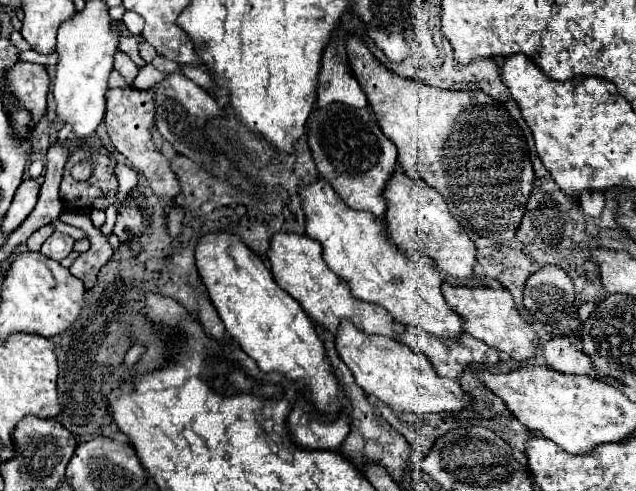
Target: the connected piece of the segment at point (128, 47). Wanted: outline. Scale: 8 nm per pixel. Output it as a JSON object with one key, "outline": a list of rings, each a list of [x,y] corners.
{"outline":[[[123,34],[121,38],[119,38],[119,48],[125,52],[125,54],[129,54],[131,58],[133,58],[133,62],[137,62],[139,66],[143,66],[143,58],[139,56],[139,50],[137,50],[137,40],[133,38],[133,36],[129,36],[129,34]]]}

